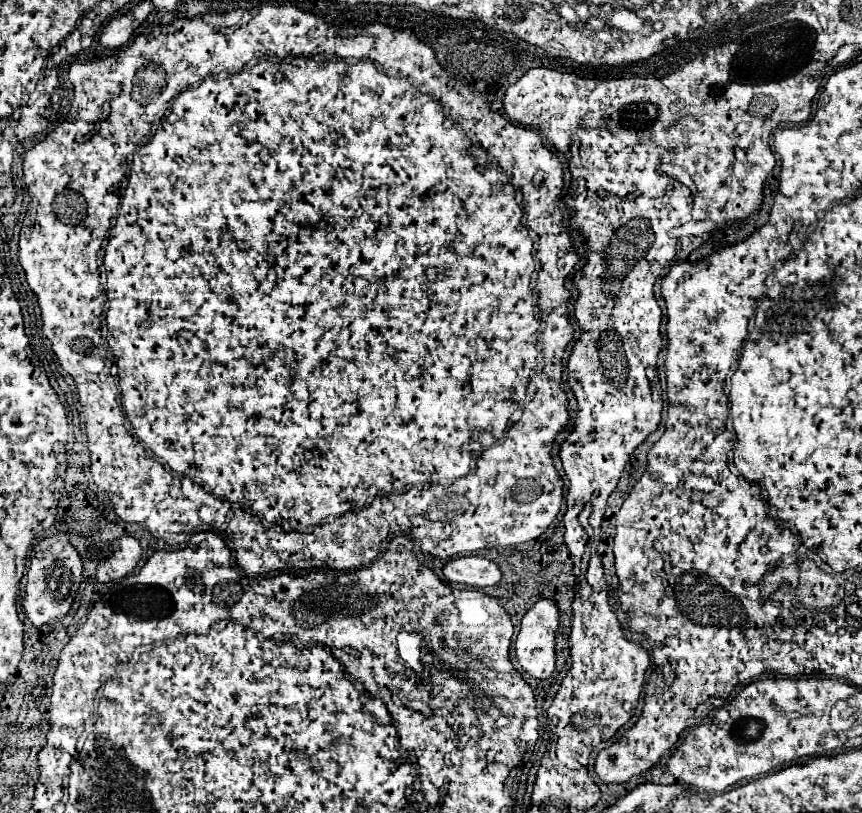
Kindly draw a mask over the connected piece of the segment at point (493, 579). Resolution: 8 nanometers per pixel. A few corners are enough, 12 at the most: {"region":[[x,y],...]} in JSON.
{"region":[[457,557],[443,575],[453,585],[485,589],[501,579],[485,557]]}

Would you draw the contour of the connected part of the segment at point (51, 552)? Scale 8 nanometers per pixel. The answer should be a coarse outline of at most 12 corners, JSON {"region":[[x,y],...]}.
{"region":[[63,531],[33,547],[22,605],[35,627],[63,617],[81,557]]}

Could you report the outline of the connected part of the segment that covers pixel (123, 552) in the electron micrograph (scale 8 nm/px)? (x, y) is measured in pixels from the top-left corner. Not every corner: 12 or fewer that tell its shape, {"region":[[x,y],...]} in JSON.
{"region":[[131,535],[117,539],[117,551],[101,559],[95,579],[123,579],[137,567],[141,545]]}

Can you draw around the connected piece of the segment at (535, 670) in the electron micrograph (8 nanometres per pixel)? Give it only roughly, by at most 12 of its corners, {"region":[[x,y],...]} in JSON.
{"region":[[537,601],[515,639],[519,667],[533,679],[555,669],[559,611]]}

